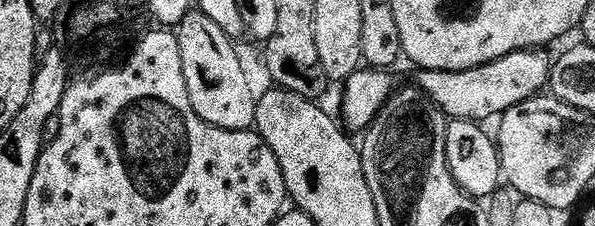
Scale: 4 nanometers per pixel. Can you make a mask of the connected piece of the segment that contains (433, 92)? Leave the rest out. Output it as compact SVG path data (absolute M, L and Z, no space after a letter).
M521 49L468 71L427 69L417 74L419 77L416 85L442 108L447 118L456 121L493 122L512 107L539 96L549 86L552 57L546 53L549 52L542 49Z

